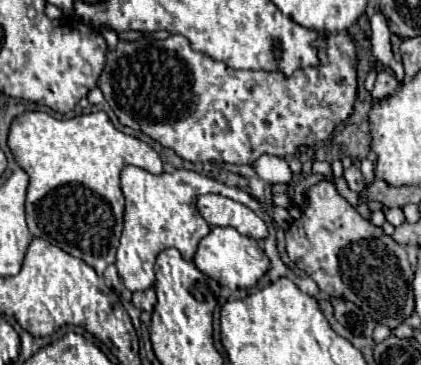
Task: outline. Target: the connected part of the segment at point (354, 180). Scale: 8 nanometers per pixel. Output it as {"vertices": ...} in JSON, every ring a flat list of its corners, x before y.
{"vertices":[[351,166,351,168,347,168,345,170,345,180,347,180,347,184,355,190,355,192,361,192,363,188,365,188,365,182,363,182,363,176,361,176,361,170,359,170,359,166]]}

